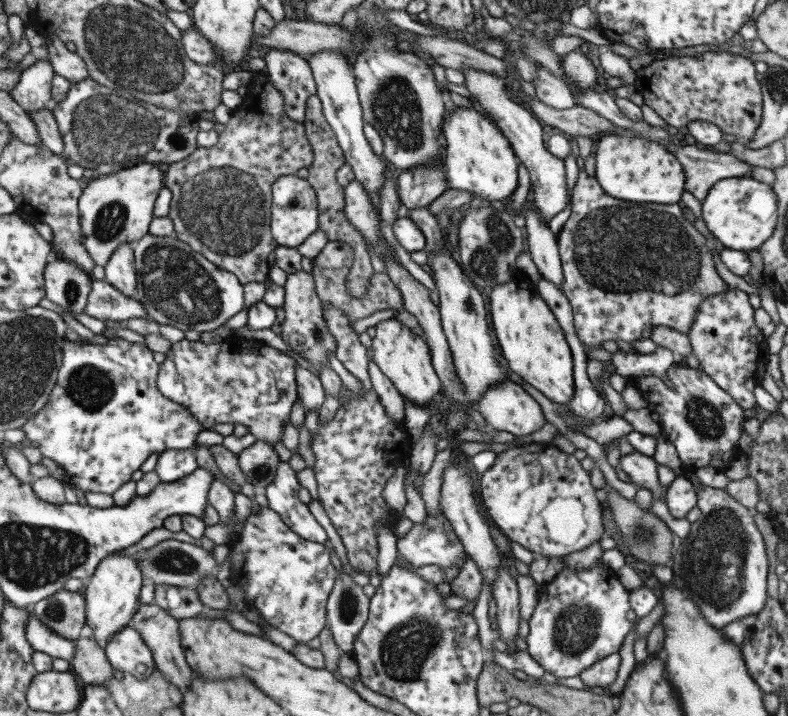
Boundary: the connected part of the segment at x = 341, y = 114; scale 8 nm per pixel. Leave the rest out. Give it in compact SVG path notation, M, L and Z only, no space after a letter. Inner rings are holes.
M318 51L306 54L304 57L315 81L315 95L319 97L325 122L332 128L343 158L352 168L354 178L364 186L370 196L370 201L378 210L378 190L384 181L384 170L387 169L387 165L381 156L377 156L371 151L363 131L361 131L361 126L363 126L362 110L352 70L345 57L335 51Z

